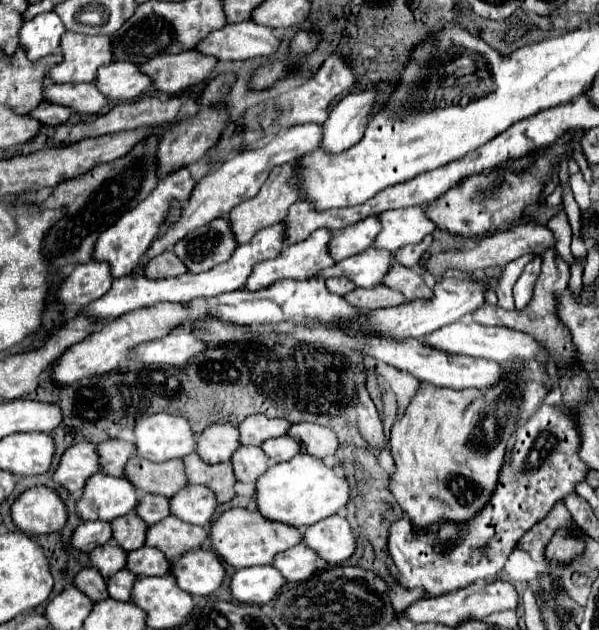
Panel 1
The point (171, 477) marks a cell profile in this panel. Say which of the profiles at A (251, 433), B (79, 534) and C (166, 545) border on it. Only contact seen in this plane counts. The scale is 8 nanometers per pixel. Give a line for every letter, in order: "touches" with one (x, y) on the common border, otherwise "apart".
A: apart
B: apart
C: apart

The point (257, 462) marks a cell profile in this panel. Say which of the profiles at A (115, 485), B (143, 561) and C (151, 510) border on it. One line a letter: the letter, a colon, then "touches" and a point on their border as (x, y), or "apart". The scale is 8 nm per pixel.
A: apart
B: apart
C: apart

